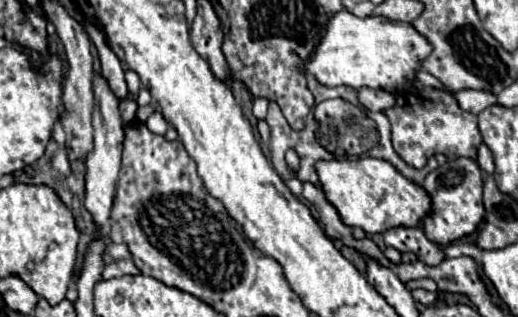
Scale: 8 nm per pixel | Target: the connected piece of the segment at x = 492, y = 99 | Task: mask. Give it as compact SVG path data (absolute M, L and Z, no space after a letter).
M462 89L462 91L454 91L452 97L458 101L458 105L468 111L468 113L482 113L486 107L492 107L498 103L496 95L490 91L476 91L476 89Z

